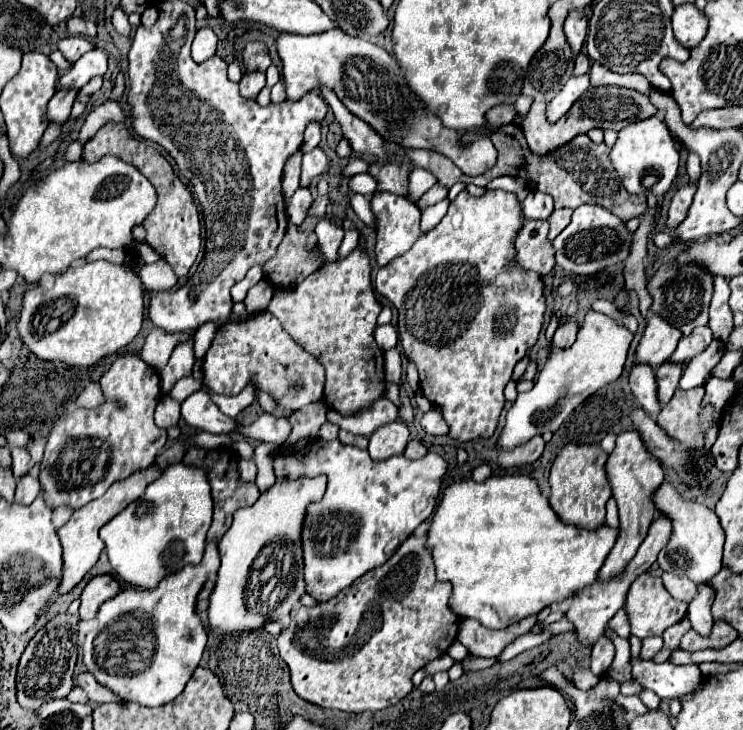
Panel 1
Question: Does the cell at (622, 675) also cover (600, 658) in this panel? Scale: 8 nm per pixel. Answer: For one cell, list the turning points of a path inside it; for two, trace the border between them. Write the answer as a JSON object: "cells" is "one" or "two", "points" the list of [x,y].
{"cells":"two","points":[[604,636],[610,638],[616,649],[616,655],[607,676]]}

